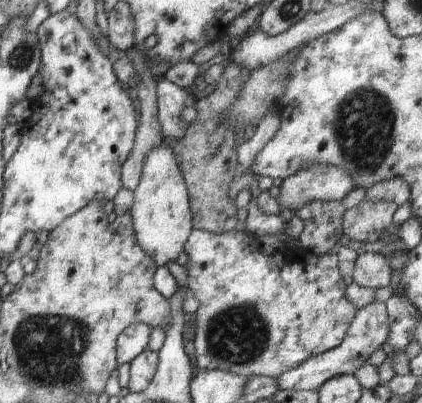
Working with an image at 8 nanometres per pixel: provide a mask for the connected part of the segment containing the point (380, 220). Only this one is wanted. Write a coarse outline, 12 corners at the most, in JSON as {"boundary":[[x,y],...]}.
{"boundary":[[363,200],[346,209],[342,233],[375,242],[392,224],[397,205]]}

